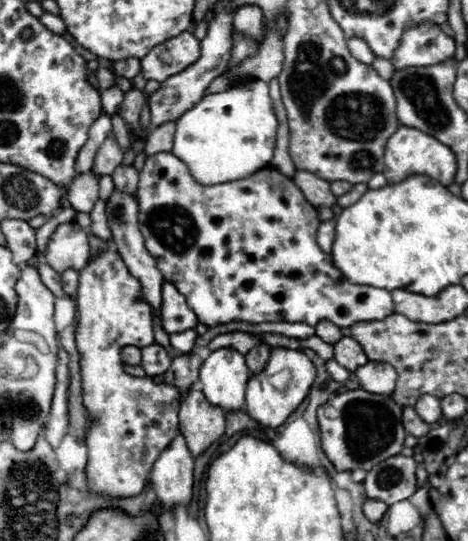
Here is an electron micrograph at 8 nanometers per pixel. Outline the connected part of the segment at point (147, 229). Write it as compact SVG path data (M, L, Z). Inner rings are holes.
M157 153L145 161L145 167L139 173L139 189L137 189L135 197L139 201L139 229L145 237L147 251L157 261L157 267L159 267L163 279L169 283L175 283L177 291L181 295L185 295L187 305L195 311L197 319L203 325L215 327L215 325L223 325L223 323L231 323L231 321L245 321L245 323L301 321L307 325L317 325L319 321L327 319L327 321L333 321L337 327L351 327L359 321L379 321L393 313L393 301L391 301L391 293L387 289L375 289L369 285L349 283L341 275L341 271L333 265L331 255L327 255L319 249L319 245L315 241L315 233L321 225L321 221L317 217L317 209L311 207L311 203L307 203L307 199L303 199L303 191L299 191L299 187L295 187L293 179L281 175L275 167L259 169L253 175L249 175L247 179L229 181L229 183L221 183L221 185L213 185L213 187L203 187L191 177L191 173L187 171L187 165L181 159L177 159L173 153Z

